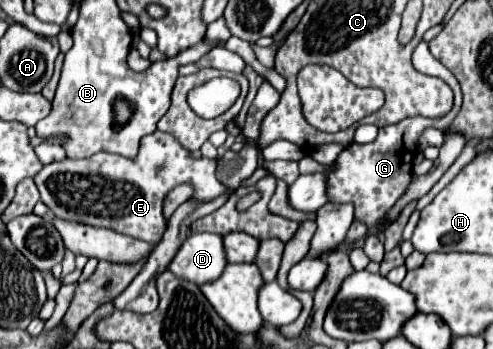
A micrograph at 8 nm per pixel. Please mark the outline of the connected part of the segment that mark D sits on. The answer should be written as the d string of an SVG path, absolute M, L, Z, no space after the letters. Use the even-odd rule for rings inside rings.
M193 233L181 245L179 255L175 255L175 261L169 265L169 271L195 285L205 285L217 281L225 267L227 255L223 237L215 233Z

